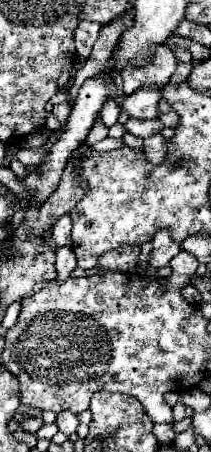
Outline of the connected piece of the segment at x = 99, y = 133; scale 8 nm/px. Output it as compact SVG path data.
M97 120L97 122L93 124L93 128L91 128L91 132L89 132L89 138L87 138L87 144L85 144L85 148L87 148L87 154L91 152L93 144L97 144L97 142L99 142L99 140L103 140L103 138L107 138L107 126L105 126L101 120Z

